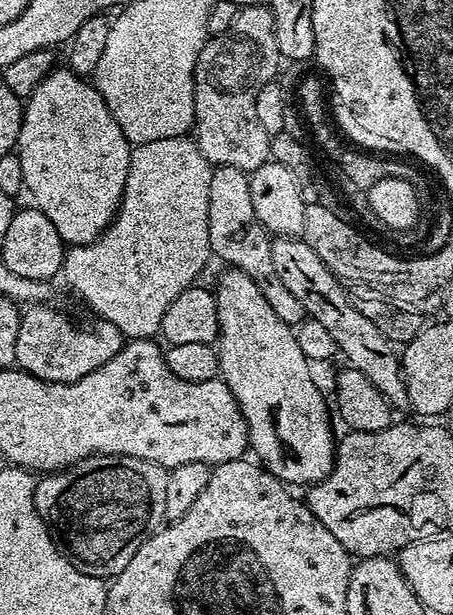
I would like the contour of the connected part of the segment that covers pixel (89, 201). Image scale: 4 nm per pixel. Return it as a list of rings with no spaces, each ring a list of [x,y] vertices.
[[[52,68],[26,98],[17,142],[23,188],[68,246],[96,241],[111,224],[123,198],[132,148],[94,84],[71,68]]]

